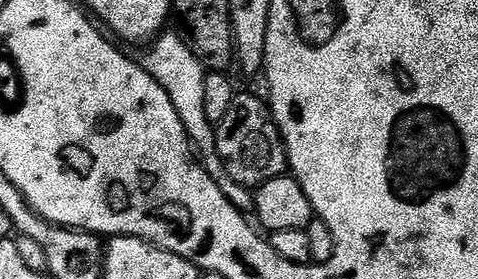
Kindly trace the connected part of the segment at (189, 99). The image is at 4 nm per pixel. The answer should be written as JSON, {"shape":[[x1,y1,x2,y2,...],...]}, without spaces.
{"shape":[[165,32,160,35,148,47,145,55,139,58,141,66,161,85,163,92,167,92,169,102,175,104,175,112,179,112,181,128,186,139,189,138,197,145,196,153,199,155,199,162,205,165,205,170,209,173,209,178,221,189,221,194,233,206,238,206,241,210,252,211,255,206,255,198,250,187,241,186,225,171,223,160,217,151,217,132,207,120,207,112,203,109,203,67,195,56,195,52,185,43,184,37,180,33]]}

